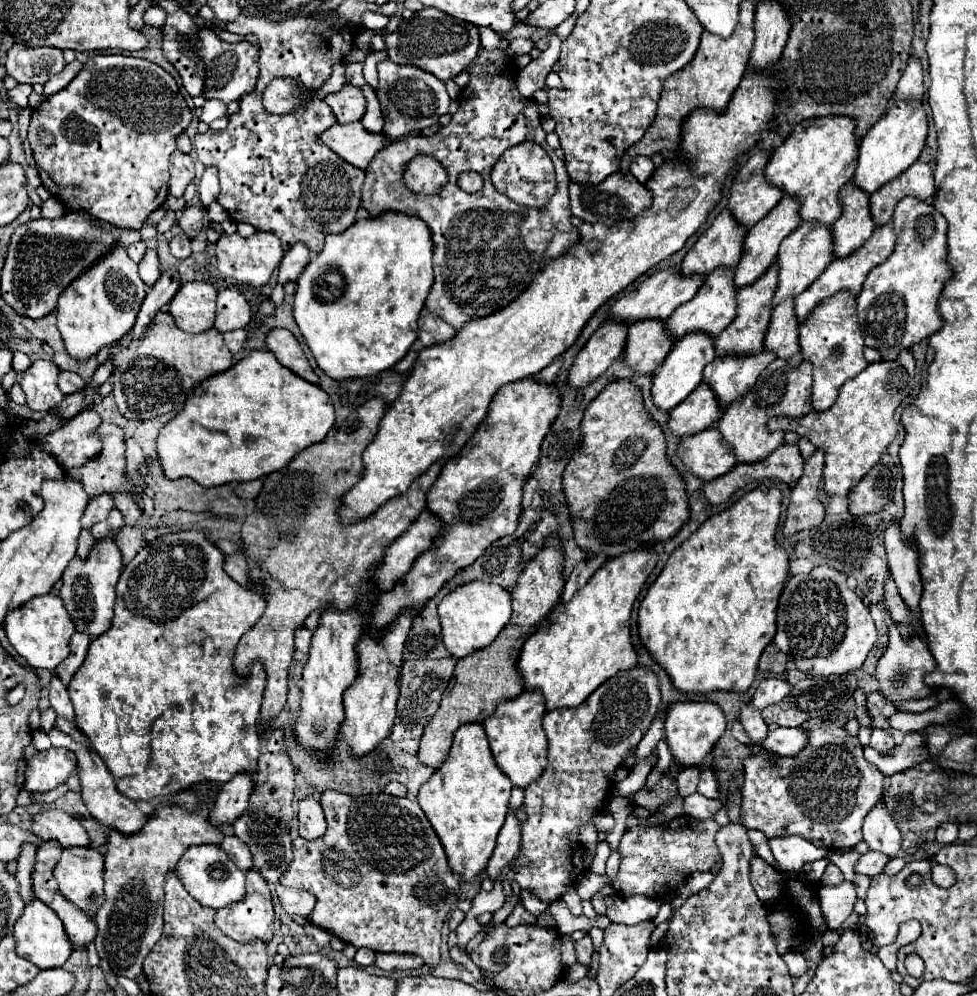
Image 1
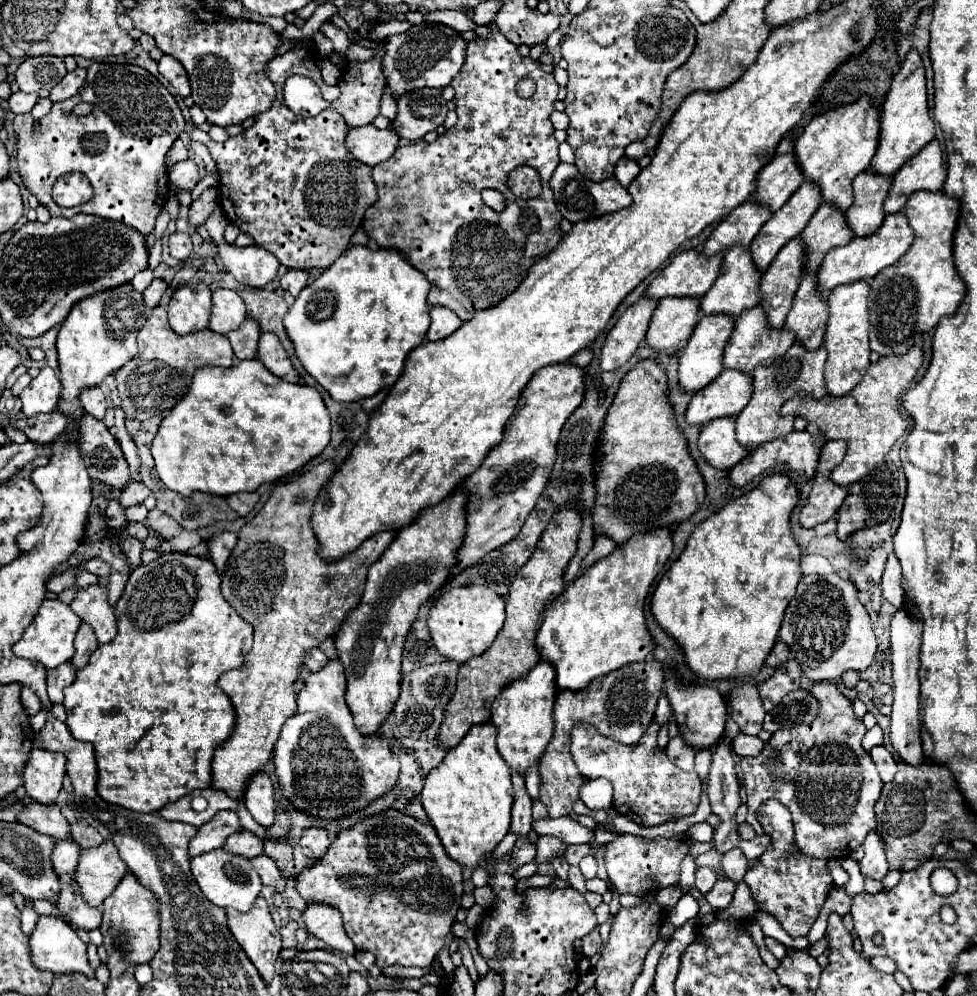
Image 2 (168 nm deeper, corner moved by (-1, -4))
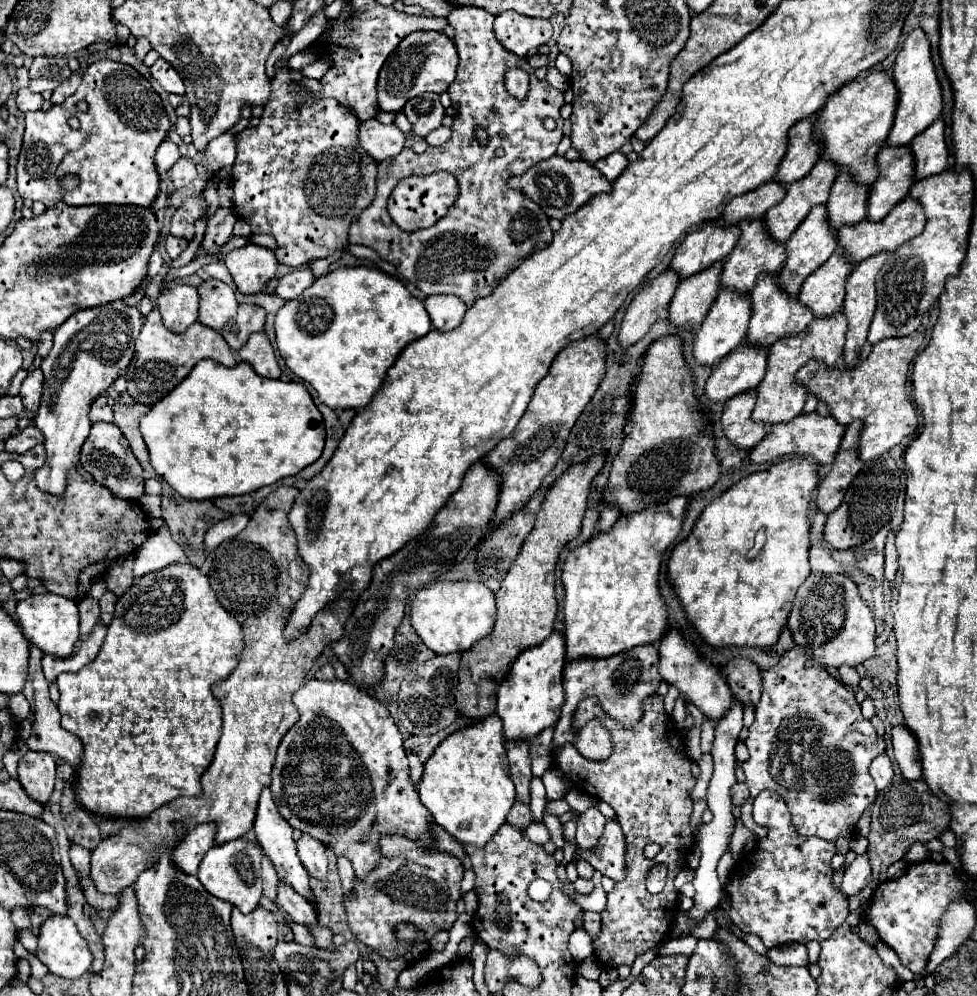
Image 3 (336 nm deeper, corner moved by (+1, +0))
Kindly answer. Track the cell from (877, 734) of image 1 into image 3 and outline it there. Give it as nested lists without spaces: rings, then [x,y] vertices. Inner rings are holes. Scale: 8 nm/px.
[[[885,753],[873,759],[873,763],[871,763],[871,775],[873,775],[873,779],[875,779],[877,789],[883,789],[885,785],[891,783],[891,779],[893,779],[895,773],[893,773],[891,759],[889,759]]]

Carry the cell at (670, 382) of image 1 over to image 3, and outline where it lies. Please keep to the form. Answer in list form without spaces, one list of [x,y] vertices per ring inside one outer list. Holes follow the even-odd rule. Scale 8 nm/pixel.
[[[723,289],[715,303],[711,305],[707,317],[703,319],[701,327],[695,333],[693,339],[693,359],[699,365],[713,365],[719,363],[725,355],[729,355],[733,349],[737,349],[737,345],[743,343],[747,325],[749,325],[749,317],[751,317],[751,309],[749,309],[749,297],[741,297],[731,289]]]

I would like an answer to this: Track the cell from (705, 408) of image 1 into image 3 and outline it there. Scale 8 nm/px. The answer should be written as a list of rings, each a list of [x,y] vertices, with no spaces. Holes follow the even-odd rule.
[[[739,345],[725,359],[721,359],[705,383],[705,395],[713,403],[725,403],[735,395],[755,389],[763,375],[767,349]]]

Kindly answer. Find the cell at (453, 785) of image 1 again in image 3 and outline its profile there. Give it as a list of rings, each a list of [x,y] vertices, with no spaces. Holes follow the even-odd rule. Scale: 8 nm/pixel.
[[[489,715],[483,721],[451,733],[425,763],[417,791],[435,823],[451,837],[461,845],[485,847],[485,843],[505,823],[507,813],[515,803],[515,785],[505,761],[501,719],[497,715]]]

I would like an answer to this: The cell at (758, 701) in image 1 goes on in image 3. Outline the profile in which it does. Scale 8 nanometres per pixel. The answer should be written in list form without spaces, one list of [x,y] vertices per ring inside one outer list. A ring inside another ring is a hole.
[[[793,647],[779,659],[775,667],[761,673],[763,693],[761,701],[755,707],[755,723],[749,727],[749,737],[745,739],[751,757],[745,763],[739,763],[745,771],[747,787],[751,793],[741,807],[741,821],[758,839],[767,835],[768,829],[753,821],[751,803],[759,791],[769,789],[785,799],[799,835],[815,835],[835,843],[839,837],[855,837],[855,825],[861,813],[869,809],[869,805],[873,805],[877,797],[877,787],[873,785],[869,765],[877,755],[885,753],[885,741],[883,737],[875,735],[873,725],[861,715],[861,709],[851,689],[847,689],[845,685],[841,685],[841,681],[829,675],[827,669],[805,667],[803,661],[803,649]]]

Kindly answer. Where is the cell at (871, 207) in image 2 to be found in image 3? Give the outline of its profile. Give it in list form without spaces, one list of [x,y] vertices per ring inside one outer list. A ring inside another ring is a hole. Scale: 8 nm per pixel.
[[[883,147],[877,155],[879,177],[869,187],[867,219],[881,221],[903,197],[913,183],[913,155],[909,147]]]

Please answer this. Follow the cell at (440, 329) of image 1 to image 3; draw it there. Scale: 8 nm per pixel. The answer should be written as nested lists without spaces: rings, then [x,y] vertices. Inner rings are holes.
[[[433,295],[425,299],[425,309],[431,315],[433,329],[451,331],[461,323],[467,305],[455,295]]]

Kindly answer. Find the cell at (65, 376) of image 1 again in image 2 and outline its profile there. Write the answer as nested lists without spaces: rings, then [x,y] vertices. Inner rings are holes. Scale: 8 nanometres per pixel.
[[[99,387],[87,389],[87,393],[83,393],[83,397],[81,397],[81,403],[83,403],[85,413],[95,417],[95,419],[103,419],[105,411],[109,407],[107,399],[105,399],[105,395],[103,395],[103,391]]]

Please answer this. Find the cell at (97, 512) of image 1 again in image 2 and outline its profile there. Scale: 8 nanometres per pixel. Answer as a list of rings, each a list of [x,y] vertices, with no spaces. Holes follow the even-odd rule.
[[[133,481],[123,493],[117,493],[119,501],[123,503],[123,507],[131,507],[131,505],[143,503],[149,495],[151,495],[151,489],[145,487],[143,483],[139,483],[139,481]]]

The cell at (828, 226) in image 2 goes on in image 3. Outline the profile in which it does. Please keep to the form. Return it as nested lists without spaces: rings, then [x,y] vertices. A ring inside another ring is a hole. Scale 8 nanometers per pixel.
[[[839,171],[837,179],[831,187],[829,199],[825,203],[827,223],[831,231],[837,231],[843,225],[857,225],[865,219],[869,187],[857,185],[851,181],[847,171]]]

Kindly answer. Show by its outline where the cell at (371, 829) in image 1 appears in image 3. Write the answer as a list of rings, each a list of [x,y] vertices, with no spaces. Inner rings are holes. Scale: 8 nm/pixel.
[[[381,835],[381,861],[375,865],[365,879],[355,877],[353,893],[343,897],[347,911],[347,925],[351,933],[375,949],[385,959],[397,959],[409,953],[417,941],[397,939],[395,929],[401,923],[411,923],[423,931],[429,941],[437,931],[451,929],[457,919],[455,905],[461,899],[459,883],[463,879],[463,865],[447,851],[435,847],[423,847],[421,841],[405,835]]]

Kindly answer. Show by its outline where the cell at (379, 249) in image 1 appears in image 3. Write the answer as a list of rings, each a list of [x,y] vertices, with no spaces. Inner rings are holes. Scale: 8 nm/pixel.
[[[365,265],[339,267],[315,279],[301,299],[287,301],[275,317],[277,349],[285,365],[295,375],[311,383],[319,399],[331,409],[359,409],[369,403],[381,389],[387,369],[395,363],[397,355],[411,341],[427,335],[429,329],[431,317],[423,301],[413,297],[397,277]]]

